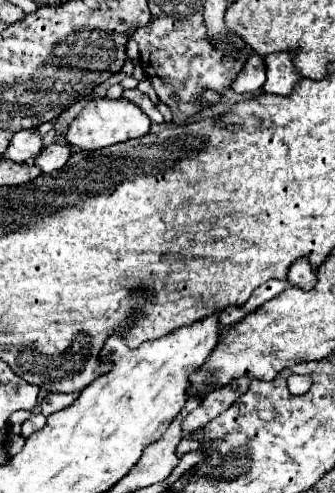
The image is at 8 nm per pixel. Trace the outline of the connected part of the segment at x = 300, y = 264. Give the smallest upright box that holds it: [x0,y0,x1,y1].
[288,257,316,289]

